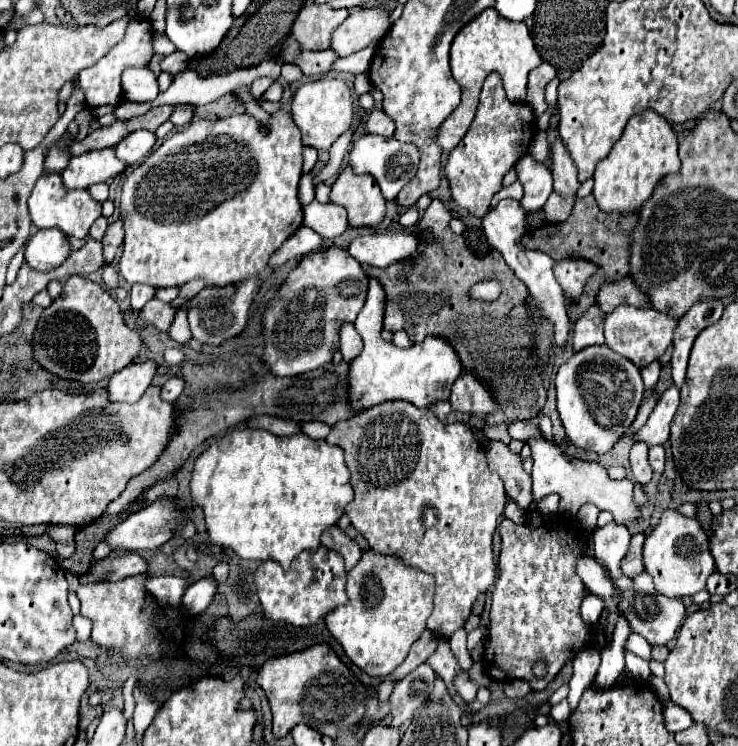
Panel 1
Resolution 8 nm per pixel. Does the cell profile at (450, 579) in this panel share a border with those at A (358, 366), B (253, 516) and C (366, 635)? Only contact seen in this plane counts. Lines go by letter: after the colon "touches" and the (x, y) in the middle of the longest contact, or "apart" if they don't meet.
A: touches (392, 400)
B: touches (348, 471)
C: touches (412, 567)

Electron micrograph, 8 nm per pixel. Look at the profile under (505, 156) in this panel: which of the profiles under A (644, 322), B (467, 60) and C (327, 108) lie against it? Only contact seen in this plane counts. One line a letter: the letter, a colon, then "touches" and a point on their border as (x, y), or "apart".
A: apart
B: touches (477, 105)
C: apart

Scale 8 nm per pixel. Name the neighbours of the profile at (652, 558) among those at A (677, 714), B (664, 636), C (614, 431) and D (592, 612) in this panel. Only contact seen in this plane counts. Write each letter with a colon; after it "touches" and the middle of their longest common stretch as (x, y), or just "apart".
A: apart
B: touches (656, 590)
C: apart
D: apart

